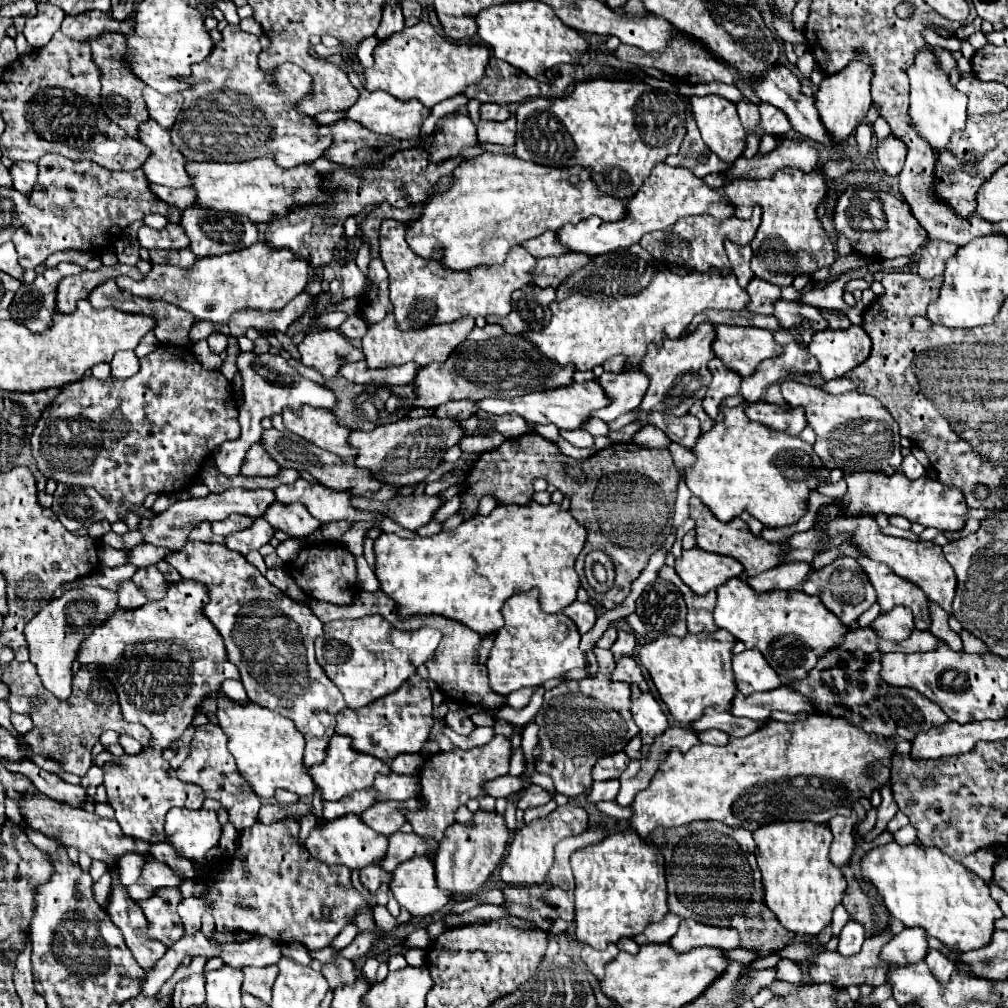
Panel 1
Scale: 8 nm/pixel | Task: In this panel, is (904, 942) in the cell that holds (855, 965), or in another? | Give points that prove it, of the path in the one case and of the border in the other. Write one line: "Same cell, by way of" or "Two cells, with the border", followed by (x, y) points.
Two cells, with the border (887, 973), (885, 969), (883, 969), (883, 962), (880, 958), (880, 952), (882, 951), (882, 948), (893, 938), (894, 935)

